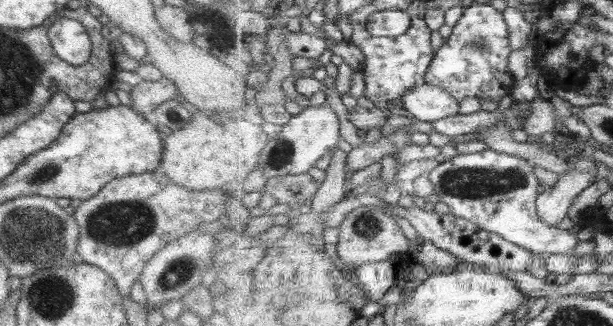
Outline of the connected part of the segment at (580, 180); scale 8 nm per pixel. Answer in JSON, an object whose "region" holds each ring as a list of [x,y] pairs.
{"region":[[[582,153],[573,159],[572,168],[560,175],[558,184],[543,189],[538,198],[539,218],[549,226],[557,226],[567,218],[567,212],[577,194],[597,181],[597,168],[590,153]]]}

